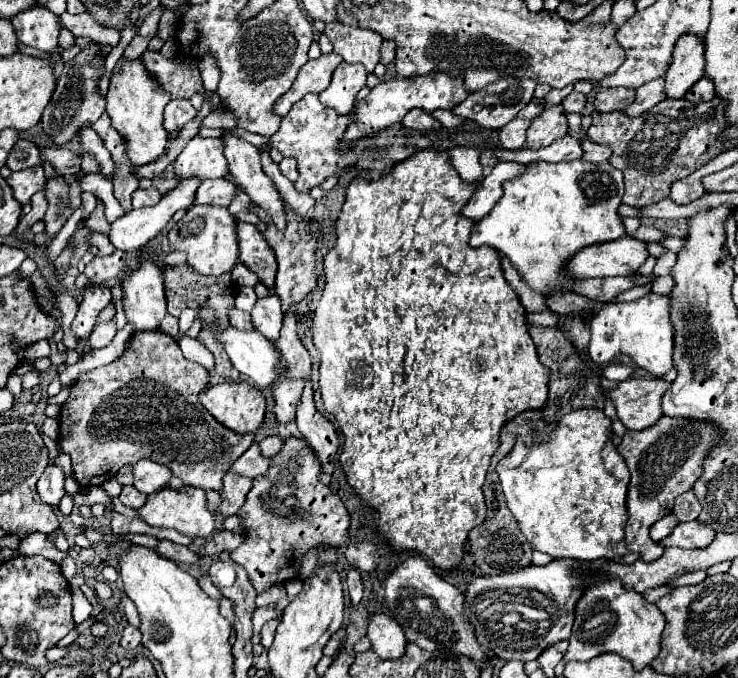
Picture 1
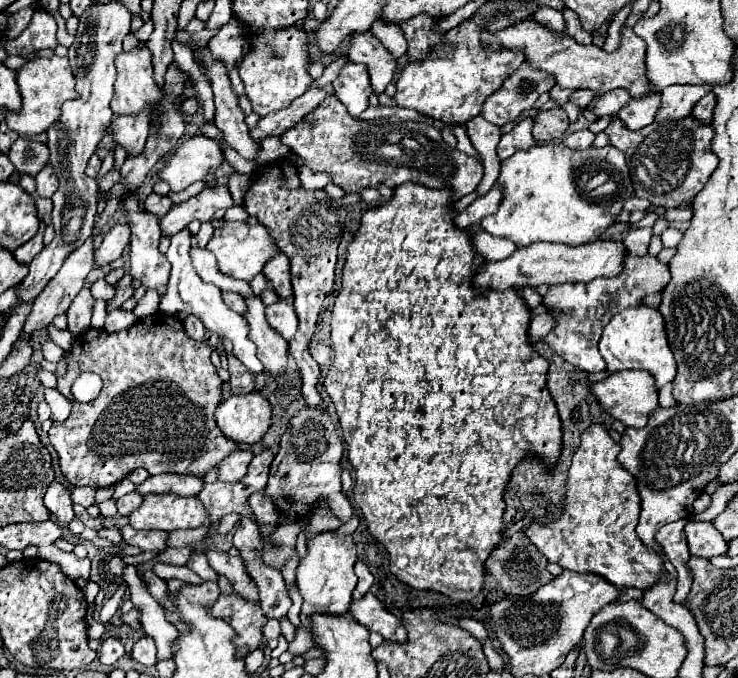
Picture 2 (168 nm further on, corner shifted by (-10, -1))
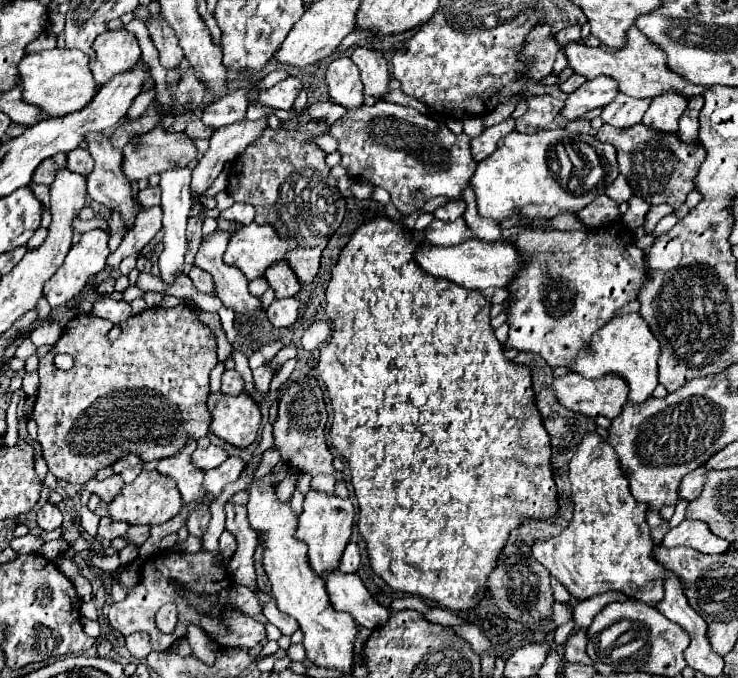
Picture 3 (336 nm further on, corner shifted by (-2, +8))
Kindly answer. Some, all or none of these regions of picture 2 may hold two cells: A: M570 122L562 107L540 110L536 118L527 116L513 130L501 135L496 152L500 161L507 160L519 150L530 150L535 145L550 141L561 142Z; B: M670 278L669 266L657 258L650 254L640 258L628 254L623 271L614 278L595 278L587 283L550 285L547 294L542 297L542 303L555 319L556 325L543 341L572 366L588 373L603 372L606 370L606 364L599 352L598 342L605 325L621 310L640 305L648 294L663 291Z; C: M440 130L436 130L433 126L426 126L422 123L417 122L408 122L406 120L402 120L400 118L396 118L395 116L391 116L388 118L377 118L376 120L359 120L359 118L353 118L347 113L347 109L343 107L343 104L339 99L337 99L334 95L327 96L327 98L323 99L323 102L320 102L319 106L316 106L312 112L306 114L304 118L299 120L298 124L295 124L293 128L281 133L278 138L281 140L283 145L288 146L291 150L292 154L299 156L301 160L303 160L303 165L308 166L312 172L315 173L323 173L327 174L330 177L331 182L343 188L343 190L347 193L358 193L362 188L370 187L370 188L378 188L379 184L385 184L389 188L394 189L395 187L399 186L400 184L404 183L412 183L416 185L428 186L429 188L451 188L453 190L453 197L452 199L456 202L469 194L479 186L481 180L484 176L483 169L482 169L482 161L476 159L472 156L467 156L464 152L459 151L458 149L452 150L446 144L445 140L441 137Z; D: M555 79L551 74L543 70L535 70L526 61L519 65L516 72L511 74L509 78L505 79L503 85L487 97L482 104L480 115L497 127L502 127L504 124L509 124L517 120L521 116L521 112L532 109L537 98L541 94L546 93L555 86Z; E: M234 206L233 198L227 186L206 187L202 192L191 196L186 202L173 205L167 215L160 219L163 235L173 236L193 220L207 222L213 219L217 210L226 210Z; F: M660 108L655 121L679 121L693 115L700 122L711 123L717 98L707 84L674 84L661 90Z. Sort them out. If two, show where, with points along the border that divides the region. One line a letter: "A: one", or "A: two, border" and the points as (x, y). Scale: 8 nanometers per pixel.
A: two, border (534, 119), (531, 133), (538, 143)
B: one
C: one
D: one
E: one
F: two, border (712, 91), (706, 93), (694, 105), (691, 110), (692, 114)

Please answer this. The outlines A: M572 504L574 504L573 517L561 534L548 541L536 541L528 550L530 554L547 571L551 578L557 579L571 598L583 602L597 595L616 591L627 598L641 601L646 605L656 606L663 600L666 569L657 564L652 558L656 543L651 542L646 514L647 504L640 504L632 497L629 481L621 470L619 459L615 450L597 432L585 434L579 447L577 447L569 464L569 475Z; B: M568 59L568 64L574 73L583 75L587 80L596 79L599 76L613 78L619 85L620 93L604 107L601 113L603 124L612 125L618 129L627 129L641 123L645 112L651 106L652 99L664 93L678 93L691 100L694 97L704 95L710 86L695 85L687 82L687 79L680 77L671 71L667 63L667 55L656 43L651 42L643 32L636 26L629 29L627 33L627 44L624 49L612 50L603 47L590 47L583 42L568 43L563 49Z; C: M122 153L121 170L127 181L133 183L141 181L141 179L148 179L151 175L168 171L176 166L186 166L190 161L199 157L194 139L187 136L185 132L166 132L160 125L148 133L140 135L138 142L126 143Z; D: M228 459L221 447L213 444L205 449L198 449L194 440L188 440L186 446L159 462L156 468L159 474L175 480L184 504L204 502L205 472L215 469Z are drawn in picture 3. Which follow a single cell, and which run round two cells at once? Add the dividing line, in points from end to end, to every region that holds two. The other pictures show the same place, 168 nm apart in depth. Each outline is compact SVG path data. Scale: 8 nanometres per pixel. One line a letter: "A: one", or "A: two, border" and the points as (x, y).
A: one
B: two, border (620, 93), (639, 98), (646, 97), (651, 100)
C: one
D: two, border (196, 447), (190, 455), (190, 460), (204, 472)

